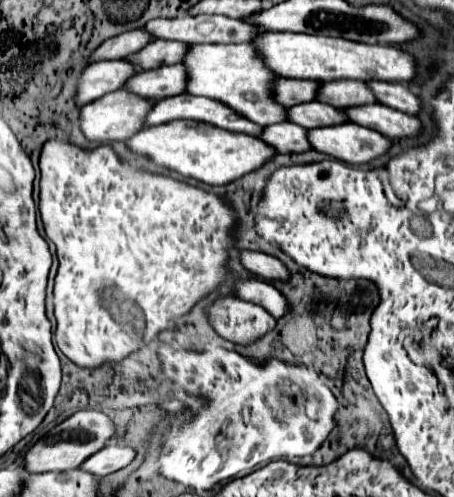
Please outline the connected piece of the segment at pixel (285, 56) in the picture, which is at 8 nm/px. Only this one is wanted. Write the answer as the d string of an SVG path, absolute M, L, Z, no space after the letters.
M257 33L249 41L259 53L263 65L273 75L287 79L311 79L311 81L335 81L335 79L357 79L357 81L411 81L415 75L415 61L401 49L383 45L365 45L347 39L319 37L307 33Z

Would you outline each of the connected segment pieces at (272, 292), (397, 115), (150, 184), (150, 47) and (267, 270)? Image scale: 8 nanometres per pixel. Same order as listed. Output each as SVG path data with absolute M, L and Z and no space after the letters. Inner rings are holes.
M251 277L251 279L237 279L237 281L233 281L231 289L233 289L233 293L239 299L245 299L245 301L261 305L275 319L279 319L285 313L285 309L287 309L285 297L267 281L259 281L255 277Z
M371 103L371 105L359 105L359 107L347 107L341 109L349 117L349 121L375 129L383 133L389 139L399 139L407 135L415 135L421 129L421 123L417 117L401 113L397 109L391 109L381 103Z
M47 141L41 149L39 159L41 172L38 209L45 225L46 236L55 244L56 255L59 261L55 277L55 317L57 317L57 329L55 329L55 341L63 355L67 355L75 365L79 367L99 367L103 363L121 361L123 357L135 353L137 349L145 347L151 339L157 337L159 331L173 327L171 319L183 317L189 313L189 309L207 293L211 293L217 283L225 277L225 259L227 259L227 247L233 245L231 239L231 227L233 227L233 211L213 193L205 193L203 189L191 187L187 183L179 183L171 177L163 175L151 175L145 171L135 171L131 167L125 167L119 157L109 147L97 147L93 151L83 151L75 145L67 145L61 141Z
M151 41L141 51L125 57L125 61L137 67L137 71L155 69L161 65L173 65L181 61L185 47L187 43L179 43L179 41Z
M239 251L239 259L241 259L241 265L251 271L253 275L259 275L263 279L287 279L289 277L289 271L287 267L275 259L275 257L269 257L261 251Z

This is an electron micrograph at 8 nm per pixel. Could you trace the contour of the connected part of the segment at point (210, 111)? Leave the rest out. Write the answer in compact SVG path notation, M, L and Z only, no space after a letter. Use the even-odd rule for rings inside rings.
M187 93L153 103L151 111L145 117L145 127L163 125L175 119L209 123L209 125L215 125L233 133L245 133L245 135L259 135L263 129L251 123L249 119L237 115L227 105L221 105L219 101L211 101L207 97L191 97Z

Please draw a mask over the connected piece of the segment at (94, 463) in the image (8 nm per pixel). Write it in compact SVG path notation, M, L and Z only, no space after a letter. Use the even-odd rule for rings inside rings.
M105 445L101 451L91 455L79 469L93 473L97 477L105 477L113 471L119 471L127 467L135 457L135 451L131 447L119 447L119 445Z

